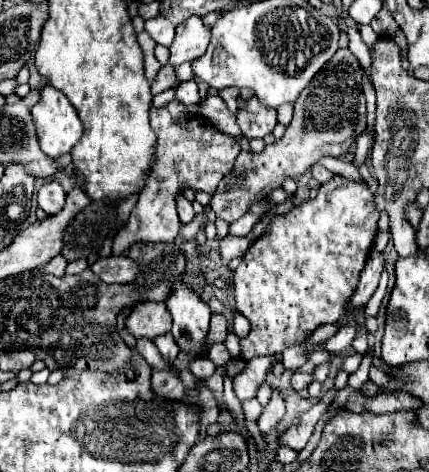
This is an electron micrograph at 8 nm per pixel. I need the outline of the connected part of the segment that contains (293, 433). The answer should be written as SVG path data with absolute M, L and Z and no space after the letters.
M336 389L326 391L316 405L300 416L300 425L292 425L280 435L280 445L292 447L294 451L300 451L308 443L310 435L313 434L314 425L320 419L320 415L330 409L330 403L334 403L334 395L336 395Z

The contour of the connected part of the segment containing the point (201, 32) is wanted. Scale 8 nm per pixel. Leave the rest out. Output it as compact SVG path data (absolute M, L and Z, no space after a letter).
M192 15L176 27L174 43L170 45L170 65L180 65L184 61L194 61L204 55L210 43L212 29L202 21L200 15Z

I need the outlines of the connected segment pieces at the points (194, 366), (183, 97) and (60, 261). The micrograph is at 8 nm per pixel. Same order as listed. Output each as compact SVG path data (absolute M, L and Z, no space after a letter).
M196 357L196 359L192 359L192 363L190 363L190 371L198 377L198 379L208 379L214 371L216 371L216 367L214 367L214 363L208 359L208 357Z
M190 79L190 81L186 81L186 83L180 83L178 89L176 89L176 99L178 99L182 105L186 105L186 107L200 103L200 93L198 93L196 81Z
M56 255L54 259L50 259L50 261L44 265L44 271L50 273L50 275L62 277L62 275L64 275L64 267L66 267L66 259L64 259L62 255Z

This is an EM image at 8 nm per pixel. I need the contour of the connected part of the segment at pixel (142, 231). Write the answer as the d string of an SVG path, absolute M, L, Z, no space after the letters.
M166 107L150 109L150 125L158 135L156 143L156 163L154 169L138 195L128 223L118 231L112 245L112 255L124 253L136 241L174 241L180 229L180 219L176 213L176 195L188 187L192 191L204 191L214 195L220 179L232 169L240 145L236 139L218 133L216 127L204 123L200 117L174 119Z

